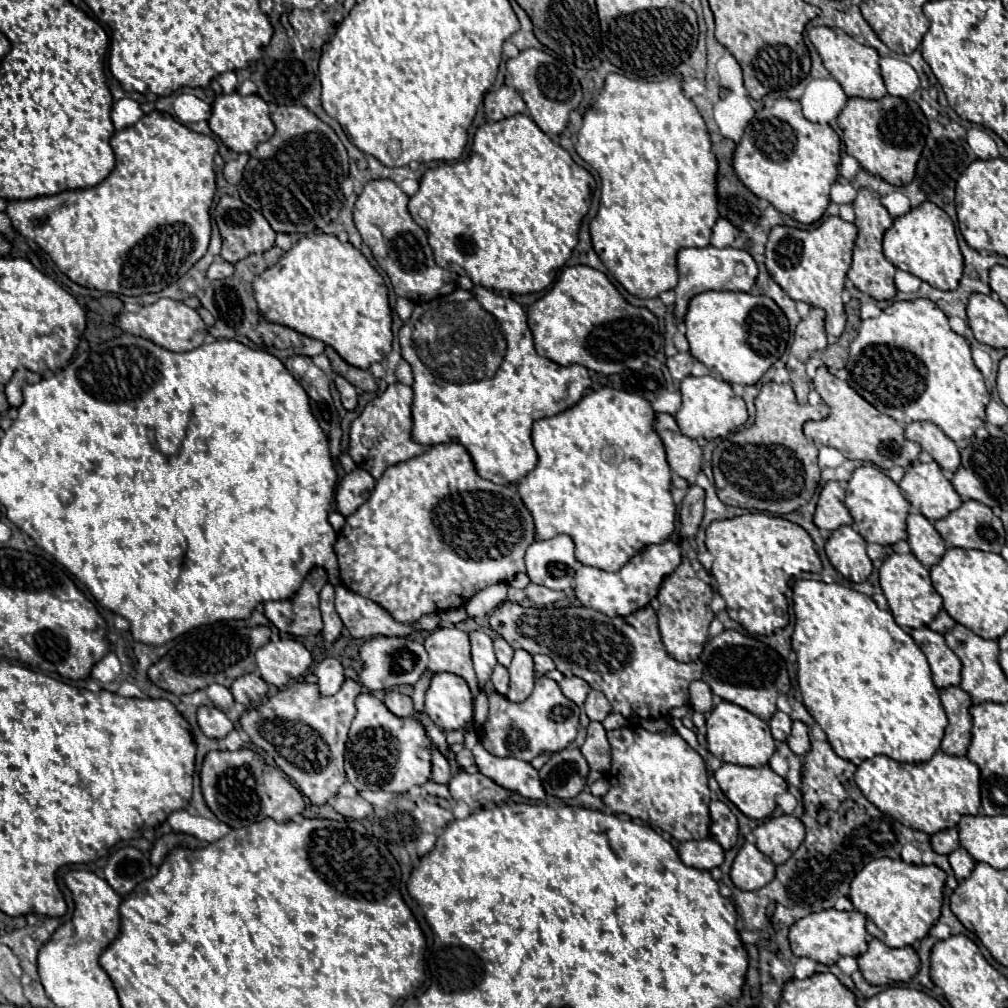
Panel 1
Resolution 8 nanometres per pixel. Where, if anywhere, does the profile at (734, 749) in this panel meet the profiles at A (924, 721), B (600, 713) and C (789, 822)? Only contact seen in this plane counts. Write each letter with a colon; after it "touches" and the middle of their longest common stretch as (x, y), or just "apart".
A: apart
B: apart
C: apart

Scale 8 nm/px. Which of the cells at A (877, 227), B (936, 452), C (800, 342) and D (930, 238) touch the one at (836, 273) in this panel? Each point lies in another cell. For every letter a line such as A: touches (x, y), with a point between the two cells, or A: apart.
A: touches (852, 250)
B: apart
C: touches (823, 320)
D: apart

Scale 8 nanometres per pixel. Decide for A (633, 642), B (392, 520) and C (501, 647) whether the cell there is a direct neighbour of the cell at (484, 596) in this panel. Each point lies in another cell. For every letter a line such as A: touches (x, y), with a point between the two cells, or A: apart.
A: touches (496, 607)
B: touches (485, 588)
C: apart

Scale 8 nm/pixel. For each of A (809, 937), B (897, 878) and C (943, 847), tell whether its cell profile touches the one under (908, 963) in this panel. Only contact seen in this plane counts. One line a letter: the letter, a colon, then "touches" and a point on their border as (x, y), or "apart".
A: touches (865, 950)
B: touches (889, 946)
C: apart

